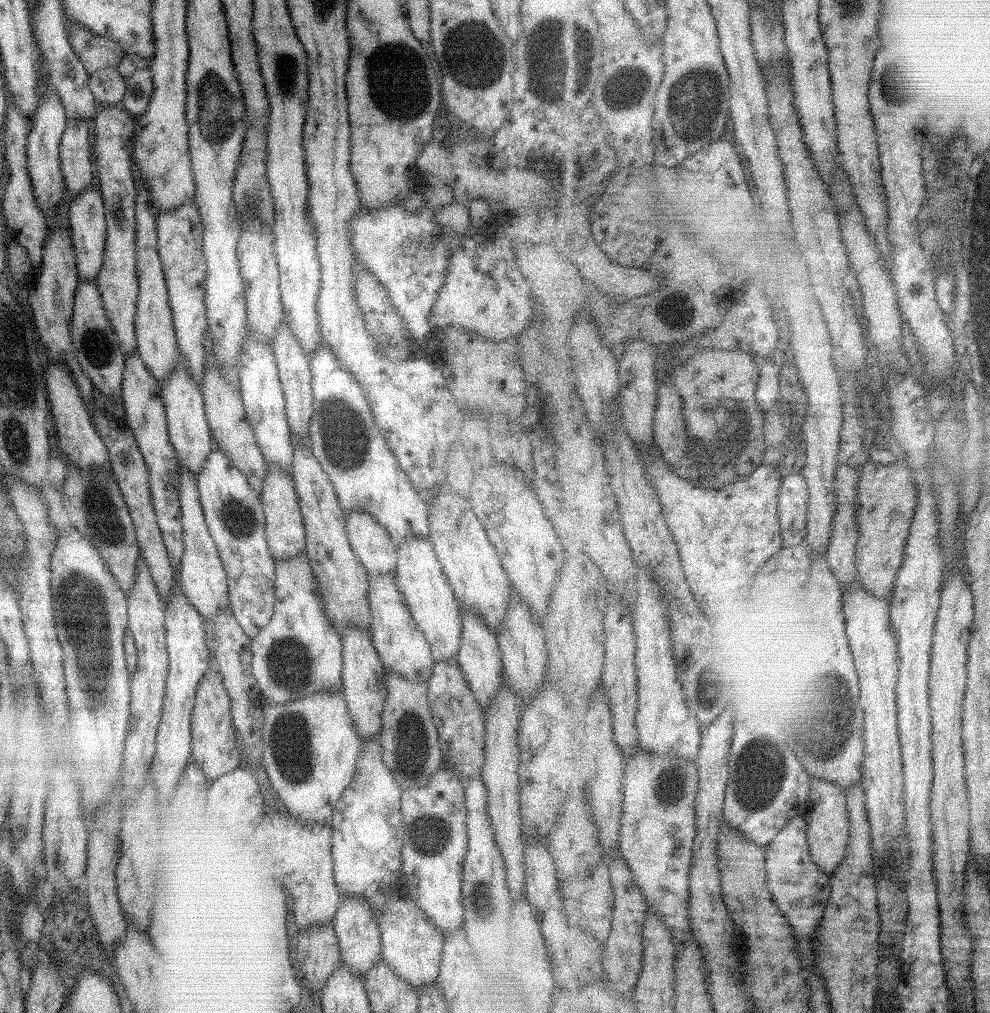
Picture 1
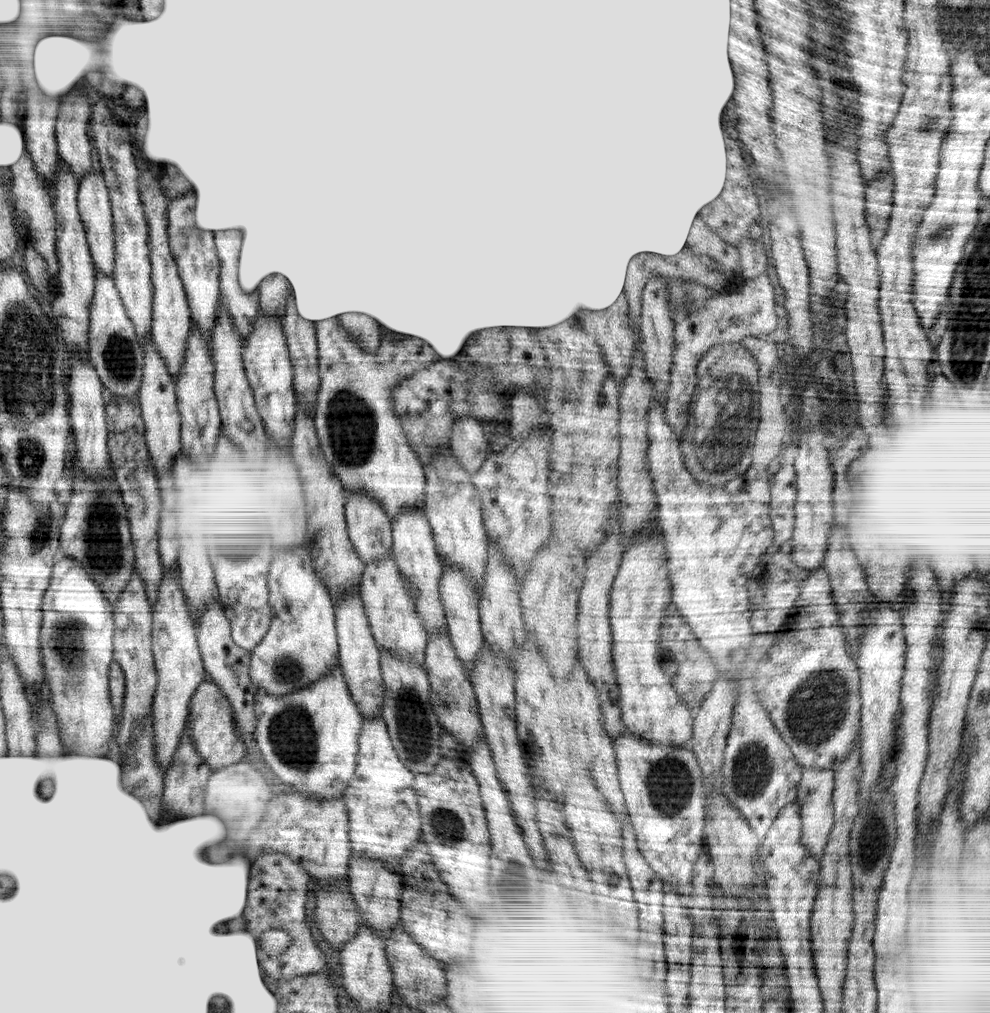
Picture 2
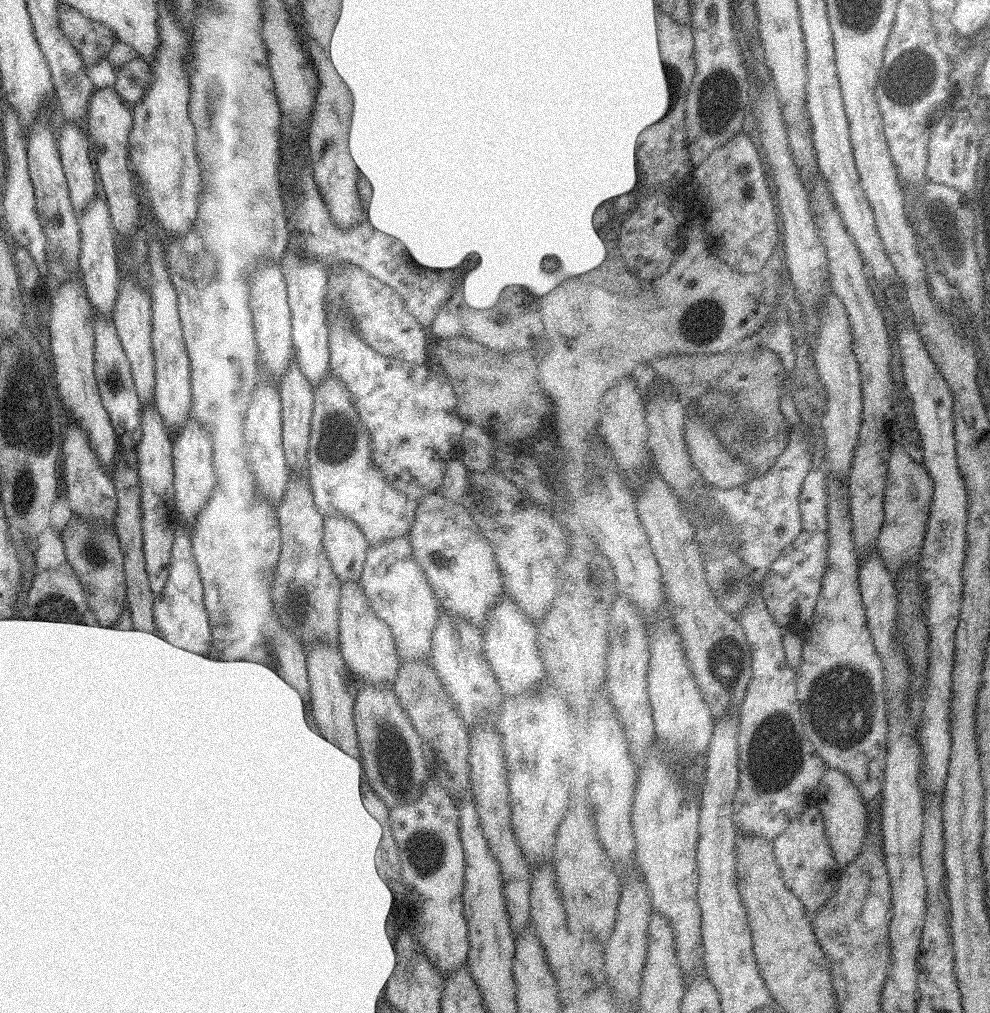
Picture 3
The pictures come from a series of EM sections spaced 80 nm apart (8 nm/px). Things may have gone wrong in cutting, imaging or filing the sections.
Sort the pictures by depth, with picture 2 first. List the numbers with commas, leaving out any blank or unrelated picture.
2, 1, 3

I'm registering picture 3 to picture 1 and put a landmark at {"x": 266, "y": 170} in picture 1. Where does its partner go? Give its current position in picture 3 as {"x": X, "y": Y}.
{"x": 273, "y": 177}

